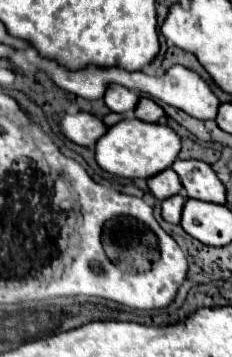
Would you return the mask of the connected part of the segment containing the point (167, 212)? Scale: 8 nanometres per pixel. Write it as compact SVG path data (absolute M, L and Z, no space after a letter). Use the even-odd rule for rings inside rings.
M174 195L162 201L162 219L168 223L178 225L180 223L180 215L182 215L182 207L184 207L184 197L182 195Z

